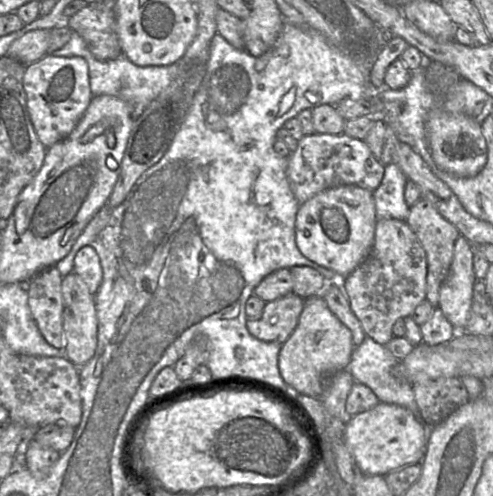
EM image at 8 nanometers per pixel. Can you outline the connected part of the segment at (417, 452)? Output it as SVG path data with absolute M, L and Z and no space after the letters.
M380 402L369 411L348 417L344 440L364 475L386 476L406 466L422 463L430 429L418 421L410 410Z

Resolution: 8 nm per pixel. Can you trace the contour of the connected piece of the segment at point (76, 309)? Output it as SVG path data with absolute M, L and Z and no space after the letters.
M71 272L62 279L62 296L64 356L76 367L81 367L93 357L97 346L98 320L95 295L75 272Z

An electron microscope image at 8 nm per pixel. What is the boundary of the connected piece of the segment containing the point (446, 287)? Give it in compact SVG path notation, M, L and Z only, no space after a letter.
M463 236L457 239L449 272L440 287L438 307L457 331L463 331L470 316L473 287L477 279L473 269L474 246Z

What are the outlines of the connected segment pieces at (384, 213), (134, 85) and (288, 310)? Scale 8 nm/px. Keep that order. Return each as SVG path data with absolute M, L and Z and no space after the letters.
M397 164L385 166L383 179L373 191L376 222L382 219L407 220L410 212L410 207L404 199L407 181L407 177Z
M75 31L69 42L61 49L56 50L53 55L79 56L85 59L88 64L90 89L93 97L112 95L127 102L131 107L131 116L134 121L169 86L177 74L177 63L168 66L138 66L124 55L115 60L98 60L88 49L84 39Z
M294 293L267 302L259 319L248 319L246 326L256 339L284 344L296 329L305 299Z

